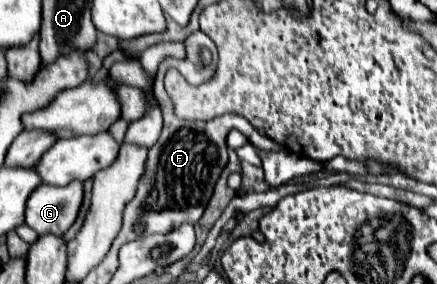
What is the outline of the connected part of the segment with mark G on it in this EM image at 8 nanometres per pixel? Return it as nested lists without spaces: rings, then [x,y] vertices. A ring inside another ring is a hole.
[[[74,180],[64,188],[40,184],[28,198],[26,224],[40,236],[62,236],[78,218],[84,200],[84,182]]]

